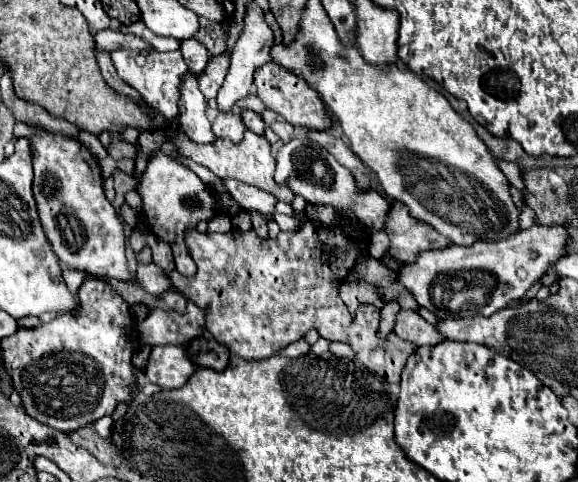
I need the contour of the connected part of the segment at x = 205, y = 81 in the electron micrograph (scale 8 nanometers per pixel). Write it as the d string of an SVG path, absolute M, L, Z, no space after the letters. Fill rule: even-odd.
M230 53L226 55L218 55L218 57L212 57L206 71L198 77L198 83L200 83L200 91L204 93L206 99L214 99L224 77L226 77L226 71L230 67Z

